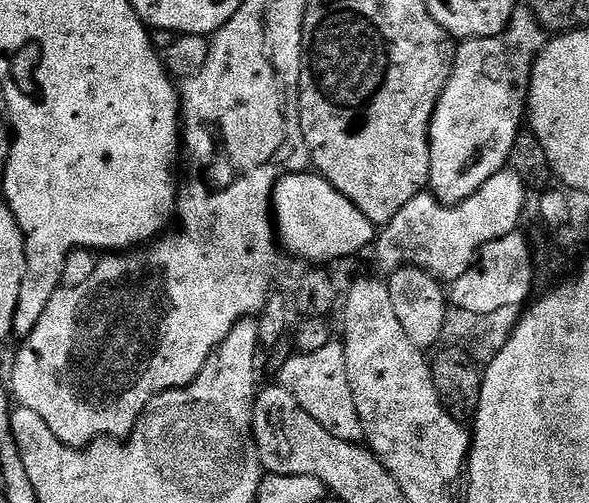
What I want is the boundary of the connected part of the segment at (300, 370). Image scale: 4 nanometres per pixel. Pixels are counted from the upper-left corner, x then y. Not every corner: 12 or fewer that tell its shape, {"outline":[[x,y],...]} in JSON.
{"outline":[[344,344],[294,355],[279,384],[335,439],[357,443],[363,423]]}

